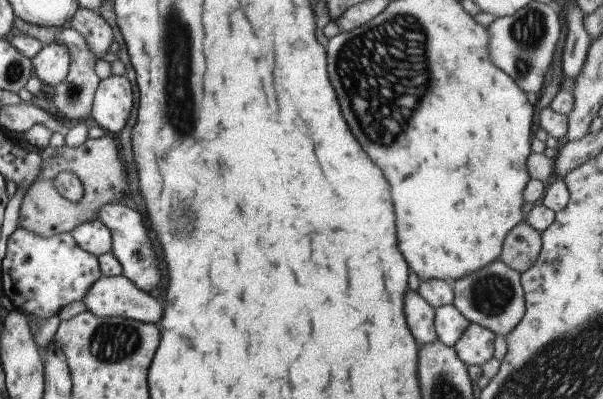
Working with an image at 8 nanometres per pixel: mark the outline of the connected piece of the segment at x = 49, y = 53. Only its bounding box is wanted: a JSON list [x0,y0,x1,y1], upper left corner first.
[31,45,69,89]

